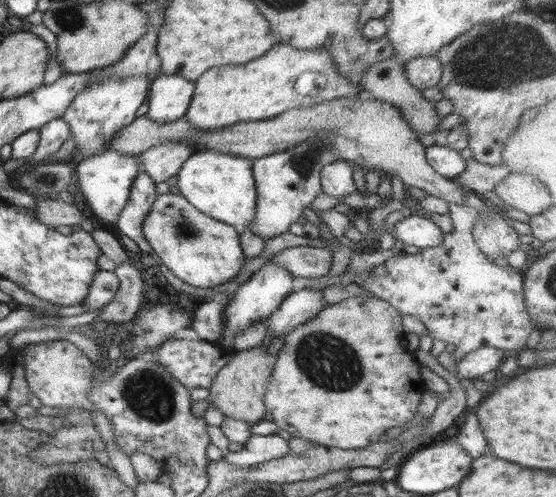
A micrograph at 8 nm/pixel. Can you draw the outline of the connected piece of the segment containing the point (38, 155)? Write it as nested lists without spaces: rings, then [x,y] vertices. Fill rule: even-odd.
[[[58,118],[48,122],[48,124],[44,124],[42,128],[39,128],[39,131],[40,142],[38,148],[30,156],[30,160],[26,162],[26,165],[42,162],[48,156],[52,156],[71,134],[69,124],[63,118]]]

